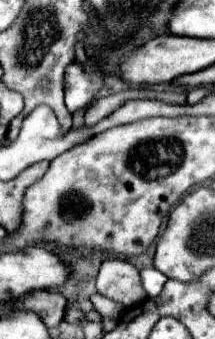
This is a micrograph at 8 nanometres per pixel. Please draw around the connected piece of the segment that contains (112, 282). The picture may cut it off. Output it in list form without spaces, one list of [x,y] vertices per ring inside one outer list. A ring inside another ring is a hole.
[[[106,258],[102,262],[96,278],[96,288],[98,294],[112,298],[126,308],[138,306],[144,302],[144,298],[148,298],[140,282],[138,268],[134,268],[134,264],[124,258]]]

